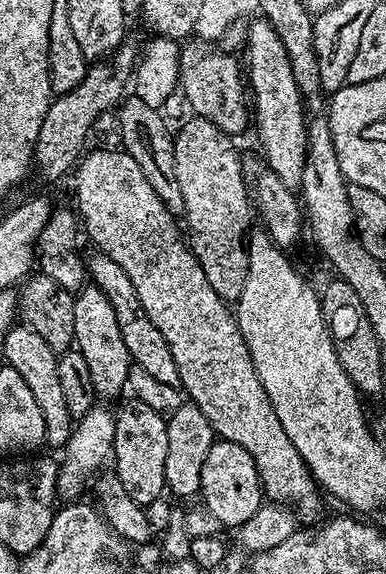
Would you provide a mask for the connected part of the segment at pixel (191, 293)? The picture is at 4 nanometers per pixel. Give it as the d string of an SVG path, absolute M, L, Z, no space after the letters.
M96 149L93 153L88 151L81 156L74 170L75 177L76 205L74 204L74 209L78 214L79 220L82 222L83 232L85 229L88 232L89 239L96 244L95 248L110 259L114 259L114 263L118 263L118 267L122 267L122 271L126 271L130 283L134 283L134 291L138 291L138 300L142 302L146 315L150 315L150 323L154 323L154 327L158 327L158 331L162 331L162 339L166 339L166 347L170 347L170 355L174 355L174 364L178 367L180 389L186 394L187 400L191 404L196 405L198 411L202 411L202 415L206 415L212 432L217 438L229 441L230 443L238 443L242 447L246 447L246 451L250 451L250 459L254 459L254 467L260 476L260 487L264 490L264 496L269 502L287 505L289 509L295 512L301 522L315 522L312 520L320 513L321 490L318 488L316 480L312 478L312 473L308 470L308 464L302 459L302 455L298 455L298 447L294 447L294 443L290 443L290 435L286 435L286 431L282 431L282 423L278 423L278 415L274 415L274 407L258 379L258 371L254 371L254 363L250 359L250 351L246 347L246 339L242 339L242 331L238 327L233 310L216 294L214 287L210 287L210 282L206 279L206 271L202 271L198 259L192 254L181 226L180 229L176 226L177 218L168 210L166 203L162 203L162 199L158 199L154 187L150 187L146 175L142 175L142 167L138 167L138 163L134 163L134 159L129 153L123 151L115 153L112 149Z

